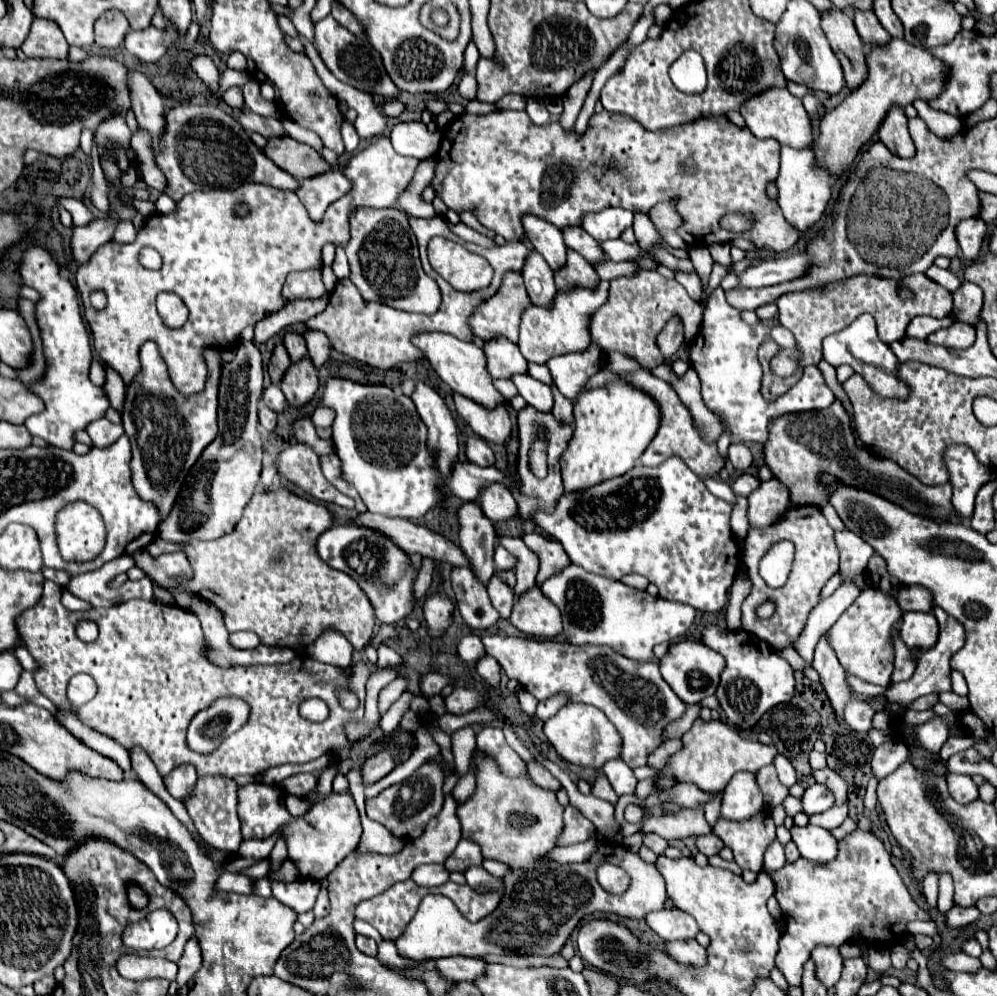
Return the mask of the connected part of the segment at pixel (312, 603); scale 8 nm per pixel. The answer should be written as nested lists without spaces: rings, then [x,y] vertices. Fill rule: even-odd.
[[[279,488],[277,492],[259,490],[245,508],[241,522],[229,536],[211,542],[193,540],[183,544],[183,552],[187,554],[189,564],[193,568],[193,578],[181,584],[179,590],[195,594],[217,606],[223,614],[229,632],[253,630],[267,646],[291,648],[297,644],[309,644],[323,630],[335,628],[345,634],[345,638],[353,644],[355,650],[363,650],[373,636],[373,608],[365,592],[351,576],[333,570],[317,554],[315,538],[321,536],[329,526],[333,526],[333,516],[323,504],[309,502],[285,488]],[[277,556],[281,558],[281,562],[273,562],[273,558]]]

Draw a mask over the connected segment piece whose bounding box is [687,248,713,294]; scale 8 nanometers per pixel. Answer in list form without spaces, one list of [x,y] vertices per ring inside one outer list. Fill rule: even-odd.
[[[689,248],[687,250],[691,254],[691,260],[693,260],[693,266],[695,270],[699,272],[701,276],[701,284],[703,284],[703,294],[707,290],[707,284],[709,284],[709,274],[711,274],[711,266],[713,266],[713,258],[709,254],[707,248]]]

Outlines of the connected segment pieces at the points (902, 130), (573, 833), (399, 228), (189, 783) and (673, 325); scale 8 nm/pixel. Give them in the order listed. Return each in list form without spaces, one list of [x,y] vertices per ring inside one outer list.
[[[893,106],[893,110],[889,110],[889,114],[885,116],[885,122],[881,122],[877,132],[879,132],[881,142],[893,154],[903,156],[903,158],[909,158],[915,154],[915,146],[907,130],[907,116],[901,106]]]
[[[567,806],[565,814],[563,814],[563,830],[557,838],[557,846],[585,842],[593,834],[593,830],[595,830],[595,826],[585,816],[581,816],[573,806]]]
[[[361,208],[353,210],[349,222],[351,240],[345,246],[351,268],[349,280],[359,288],[361,296],[407,312],[433,314],[441,304],[441,290],[421,268],[417,240],[409,226],[409,214],[401,214],[401,210],[393,208]]]
[[[179,766],[169,776],[165,776],[165,786],[173,798],[183,802],[193,792],[193,782],[197,780],[193,766]]]
[[[671,320],[671,322],[667,322],[665,330],[657,336],[657,346],[659,346],[659,350],[661,350],[665,360],[673,358],[675,352],[679,350],[679,346],[683,344],[683,334],[681,332],[683,332],[681,330],[681,322],[679,320]]]

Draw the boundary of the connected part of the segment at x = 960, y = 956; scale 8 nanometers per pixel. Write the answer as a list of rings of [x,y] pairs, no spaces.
[[[955,952],[955,954],[945,954],[943,956],[943,966],[953,972],[967,972],[967,974],[977,974],[981,970],[981,960],[973,958],[965,952]]]

